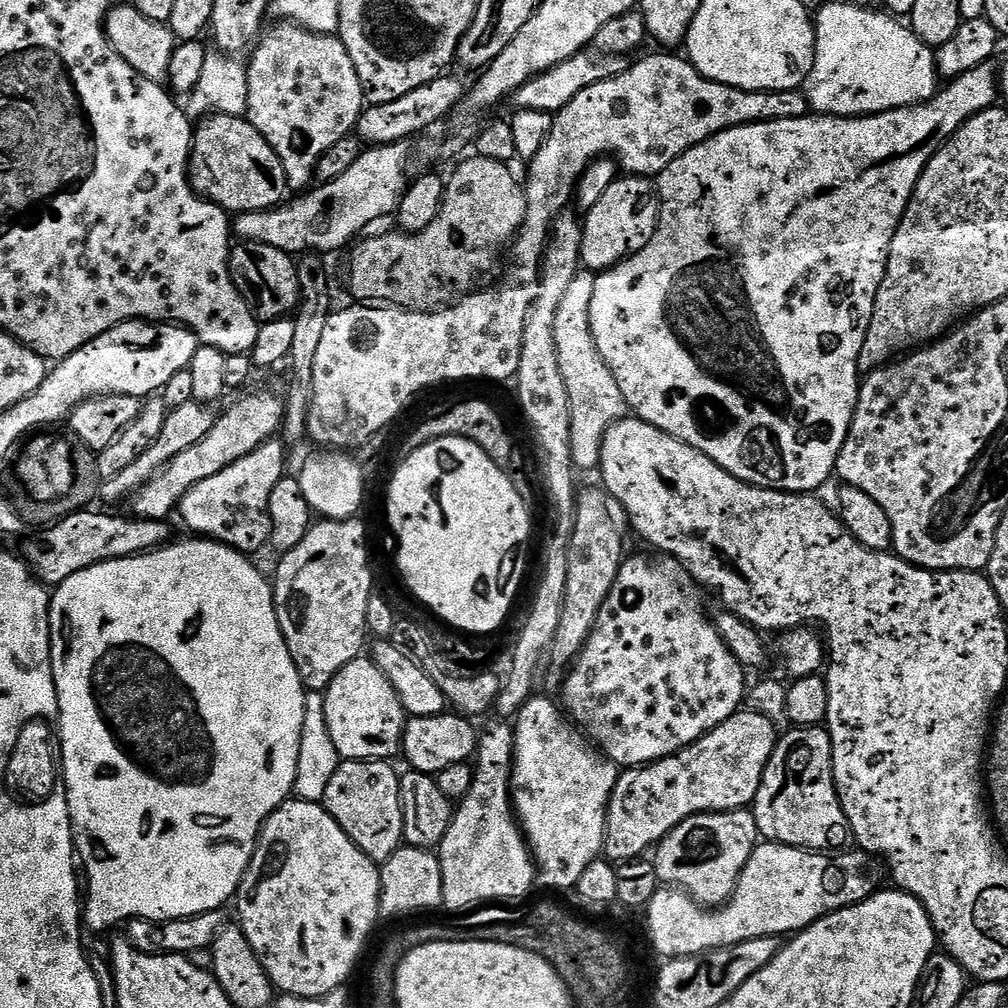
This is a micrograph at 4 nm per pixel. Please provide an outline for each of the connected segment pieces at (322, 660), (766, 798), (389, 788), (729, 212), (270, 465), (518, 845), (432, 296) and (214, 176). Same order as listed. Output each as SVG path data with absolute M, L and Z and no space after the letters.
M353 518L349 520L329 520L323 519L313 523L309 528L306 538L298 542L293 550L283 553L279 557L279 564L276 568L276 576L272 578L273 596L275 598L275 608L278 614L279 628L282 630L283 637L286 638L287 649L290 650L291 657L294 658L295 665L298 666L299 676L303 679L305 689L309 691L323 691L328 684L340 672L342 666L348 665L359 657L367 647L368 630L368 612L369 602L374 595L372 589L372 570L368 560L368 548L366 546L366 528L360 522L361 519Z
M813 726L811 728L793 727L779 737L776 748L772 752L770 762L762 774L762 782L758 786L755 804L750 811L756 816L756 825L761 837L773 844L785 844L791 848L803 848L809 852L836 854L850 844L850 829L848 819L840 805L836 793L836 783L832 777L832 739L827 727Z
M345 760L340 763L322 801L334 822L370 859L383 862L404 844L400 776L391 763L382 760Z
M991 63L978 66L957 80L945 83L932 99L908 108L876 112L872 116L822 116L809 114L785 120L767 120L743 124L711 136L706 142L676 156L658 177L660 221L656 233L641 252L599 273L590 298L590 330L598 346L598 354L610 366L622 398L639 419L658 426L671 437L701 450L740 481L759 488L770 488L796 495L819 491L836 469L836 456L852 429L856 403L860 397L862 373L858 358L870 318L874 318L874 302L886 274L890 246L894 234L912 200L912 191L920 180L928 159L945 139L953 136L971 116L993 107L998 100L998 72Z
M270 439L258 446L258 450L246 454L246 458L238 458L238 462L226 466L226 470L218 470L214 478L206 478L190 489L178 509L178 516L192 531L189 533L218 540L245 554L253 554L263 544L265 547L272 539L270 494L286 475L283 447L285 445L279 439Z
M492 718L479 733L472 785L464 799L455 805L450 826L438 846L442 866L442 894L447 911L464 912L487 900L520 900L532 887L537 887L536 861L532 859L528 841L524 839L512 807L512 755L515 737L513 725L500 718Z
M479 154L473 157L473 160L459 161L461 164L457 166L452 180L450 176L447 181L448 189L442 210L438 218L426 226L426 230L411 234L393 230L385 236L372 236L365 244L357 243L351 249L352 265L348 268L348 284L353 294L360 299L357 301L379 302L384 306L413 310L435 310L468 295L477 287L476 279L495 266L496 248L504 243L507 245L519 232L528 209L528 199L524 196L521 181L516 181L509 165L499 164Z
M221 112L209 114L195 125L192 134L192 156L188 159L188 181L197 196L211 200L229 214L265 212L268 208L279 208L285 203L290 192L282 162L267 144L266 138L244 116L227 116Z

